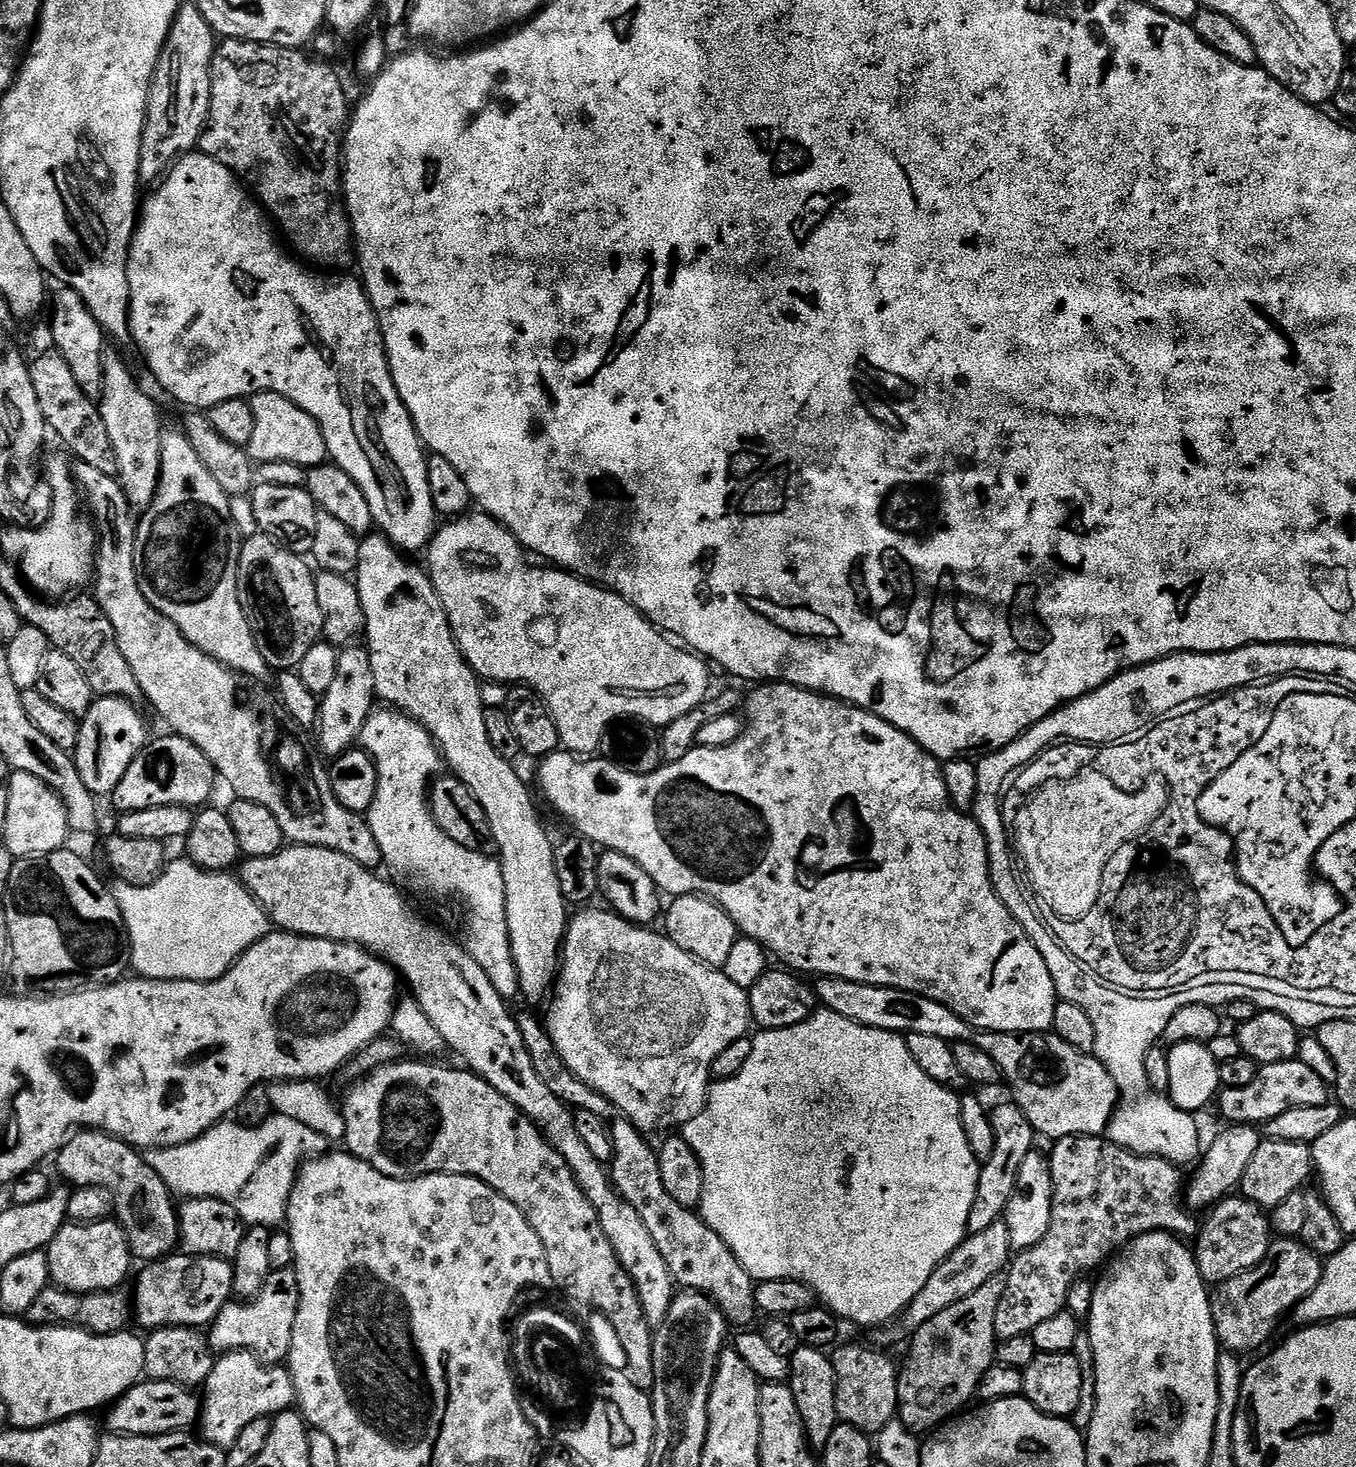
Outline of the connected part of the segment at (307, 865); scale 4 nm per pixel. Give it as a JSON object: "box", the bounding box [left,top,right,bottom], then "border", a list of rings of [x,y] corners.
{"box":[238,843,678,1330],"border":[[[289,843],[279,852],[266,858],[248,858],[239,865],[238,879],[246,886],[246,890],[260,903],[269,921],[281,932],[292,932],[296,936],[313,936],[319,940],[332,940],[335,944],[357,944],[366,948],[374,956],[392,965],[401,977],[408,979],[411,995],[426,1010],[426,1018],[434,1022],[438,1034],[442,1034],[445,1045],[453,1048],[467,1067],[476,1075],[481,1076],[486,1083],[494,1086],[502,1098],[506,1098],[524,1115],[532,1119],[536,1127],[543,1132],[544,1137],[562,1154],[562,1158],[576,1175],[578,1186],[586,1198],[590,1198],[590,1206],[598,1214],[598,1222],[602,1222],[602,1234],[610,1238],[610,1246],[614,1246],[614,1254],[618,1254],[618,1262],[630,1274],[634,1286],[638,1290],[638,1302],[642,1302],[642,1314],[646,1314],[646,1322],[655,1330],[670,1314],[672,1300],[678,1295],[677,1285],[673,1281],[670,1267],[662,1258],[657,1243],[650,1236],[646,1223],[642,1222],[638,1210],[630,1206],[616,1192],[612,1185],[609,1169],[590,1154],[586,1142],[576,1133],[576,1117],[573,1109],[562,1103],[538,1078],[534,1070],[534,1062],[530,1062],[530,1054],[526,1054],[526,1042],[522,1042],[522,1030],[518,1030],[516,1018],[509,1001],[504,1000],[494,990],[490,978],[482,971],[482,966],[474,962],[467,947],[463,943],[455,944],[440,928],[435,928],[428,920],[423,920],[414,909],[408,905],[408,900],[391,884],[391,879],[383,880],[376,876],[373,869],[354,862],[354,858],[346,858],[346,854],[338,854],[338,850],[330,850],[313,844]]]}

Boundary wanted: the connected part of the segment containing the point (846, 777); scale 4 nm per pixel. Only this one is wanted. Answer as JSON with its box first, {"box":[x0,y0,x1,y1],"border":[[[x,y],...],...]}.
{"box":[536,682,1058,1032],"border":[[[764,682],[753,688],[756,689],[749,696],[746,696],[746,703],[742,708],[743,715],[746,717],[744,735],[738,738],[738,742],[734,742],[730,746],[722,746],[721,748],[694,747],[690,750],[690,754],[686,754],[686,758],[682,758],[673,764],[664,764],[656,772],[629,770],[611,760],[581,758],[577,753],[561,750],[543,757],[539,761],[540,773],[537,774],[536,780],[540,783],[540,788],[544,791],[544,796],[548,799],[549,806],[562,819],[569,820],[576,827],[573,829],[579,835],[585,836],[601,849],[610,852],[621,852],[626,854],[626,858],[634,858],[634,862],[638,862],[638,866],[642,866],[642,870],[646,870],[646,874],[650,874],[650,878],[654,878],[654,882],[661,893],[667,894],[669,897],[699,894],[708,897],[709,900],[713,900],[716,904],[721,904],[728,911],[730,918],[736,923],[737,929],[743,935],[764,945],[769,953],[774,954],[775,959],[777,956],[784,963],[781,965],[787,966],[797,973],[809,974],[808,972],[813,972],[813,977],[816,978],[833,976],[834,978],[842,978],[843,980],[858,982],[859,984],[886,986],[887,988],[897,988],[898,990],[906,990],[914,994],[922,994],[926,998],[934,998],[934,1002],[942,1002],[942,1006],[954,1010],[954,1014],[958,1014],[958,1018],[962,1018],[967,1024],[971,1024],[973,1029],[981,1032],[1048,1032],[1054,1022],[1054,1010],[1058,1003],[1054,978],[1050,978],[1050,970],[1046,966],[1042,954],[1036,949],[1034,942],[1026,934],[1026,930],[1016,921],[1012,911],[1004,905],[1002,898],[998,898],[998,894],[994,890],[992,871],[988,865],[988,843],[982,834],[982,830],[976,825],[976,821],[971,815],[959,812],[958,809],[953,808],[948,803],[948,791],[946,790],[944,769],[941,761],[931,756],[922,746],[918,746],[918,742],[914,742],[902,730],[890,726],[890,722],[878,718],[873,712],[866,711],[865,708],[855,708],[852,704],[837,700],[835,696],[826,696],[823,692],[812,692],[809,688],[799,688],[793,684],[785,684],[783,682]]]}

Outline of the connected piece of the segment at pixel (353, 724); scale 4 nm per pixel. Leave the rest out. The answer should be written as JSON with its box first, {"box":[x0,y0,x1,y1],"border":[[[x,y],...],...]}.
{"box":[318,647,378,758],"border":[[[341,647],[336,661],[338,670],[334,670],[334,683],[330,685],[330,690],[320,696],[318,733],[320,732],[320,748],[328,758],[342,755],[359,741],[362,726],[368,721],[368,716],[374,711],[378,700],[374,686],[374,666],[370,666],[367,647]]]}

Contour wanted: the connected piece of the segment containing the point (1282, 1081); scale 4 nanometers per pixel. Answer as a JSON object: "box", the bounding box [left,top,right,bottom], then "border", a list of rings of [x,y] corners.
{"box":[1218,1058,1330,1126],"border":[[[1297,1058],[1294,1060],[1287,1060],[1286,1062],[1274,1062],[1273,1064],[1261,1064],[1260,1069],[1258,1070],[1258,1074],[1254,1078],[1254,1082],[1250,1082],[1250,1086],[1238,1086],[1237,1088],[1224,1088],[1223,1091],[1219,1093],[1218,1096],[1218,1105],[1220,1104],[1220,1108],[1218,1107],[1218,1112],[1221,1117],[1229,1125],[1236,1124],[1248,1124],[1251,1126],[1264,1126],[1267,1125],[1268,1121],[1273,1120],[1274,1118],[1278,1118],[1278,1114],[1286,1114],[1286,1110],[1294,1110],[1295,1108],[1305,1108],[1306,1106],[1314,1106],[1317,1108],[1318,1106],[1322,1106],[1323,1104],[1329,1103],[1330,1096],[1328,1096],[1328,1088],[1330,1092],[1330,1084],[1323,1080],[1322,1077],[1319,1076],[1318,1073],[1315,1072],[1314,1069],[1311,1068],[1310,1065],[1304,1061],[1304,1058]]]}

